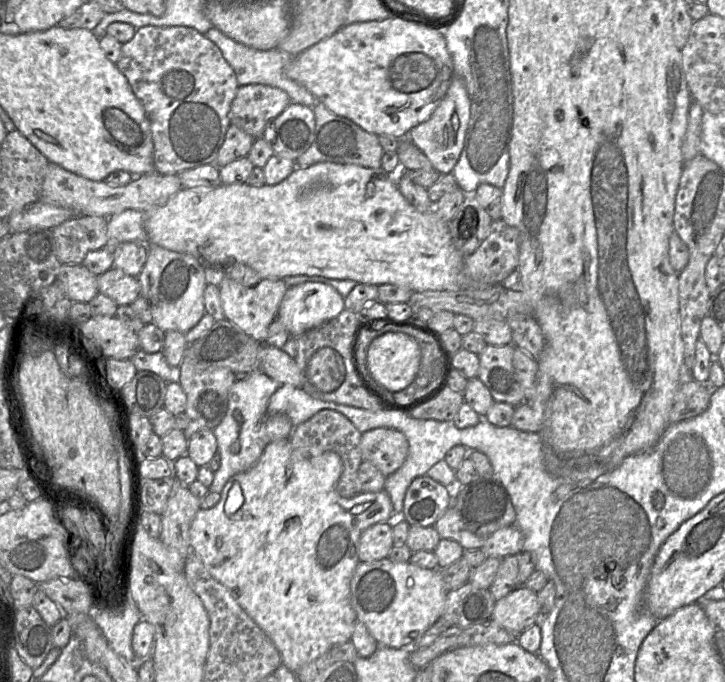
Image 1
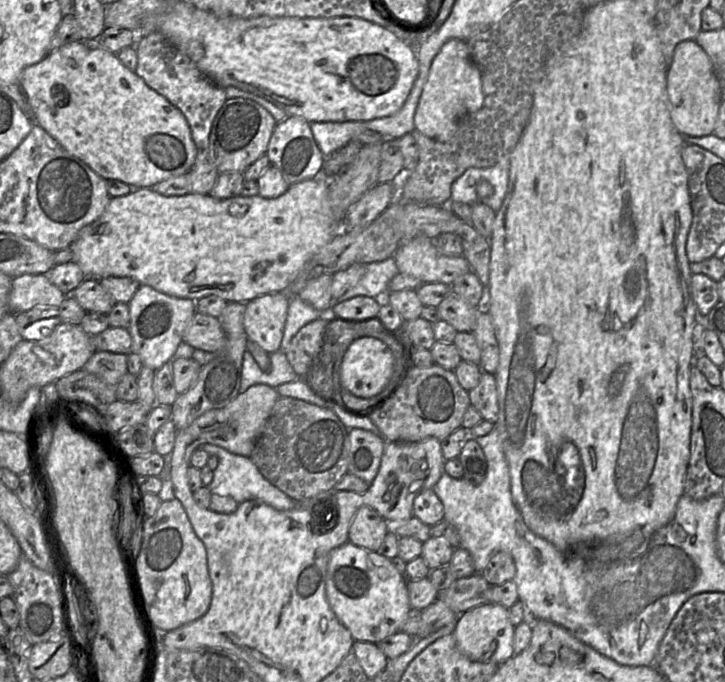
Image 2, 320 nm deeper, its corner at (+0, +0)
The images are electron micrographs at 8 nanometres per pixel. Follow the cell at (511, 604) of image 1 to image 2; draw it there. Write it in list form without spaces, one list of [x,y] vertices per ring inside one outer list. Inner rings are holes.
[[[485,603],[457,617],[453,634],[458,649],[471,661],[502,664],[514,656],[514,629],[509,620],[509,609],[500,604]]]

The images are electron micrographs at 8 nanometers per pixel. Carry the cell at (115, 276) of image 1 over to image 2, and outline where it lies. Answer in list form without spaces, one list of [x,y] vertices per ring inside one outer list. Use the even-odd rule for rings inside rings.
[[[85,278],[73,290],[72,295],[86,312],[108,314],[115,304],[112,296],[97,278]]]

